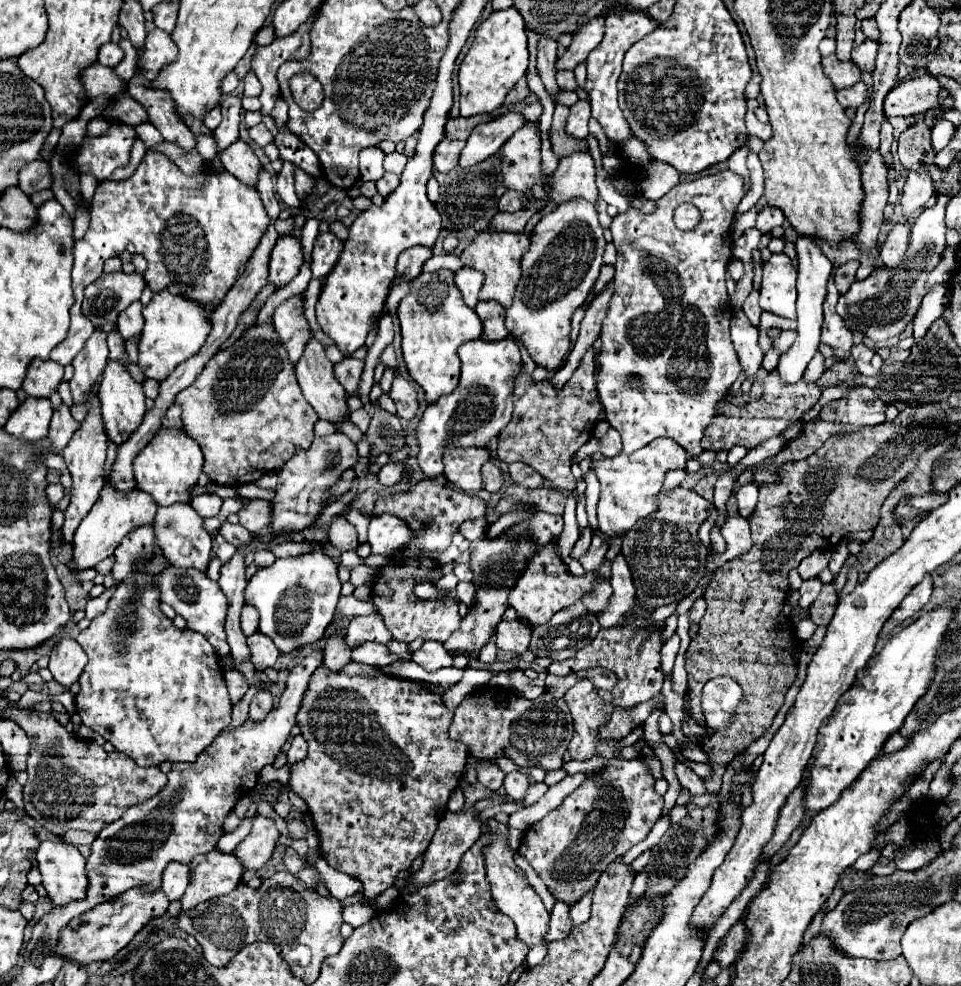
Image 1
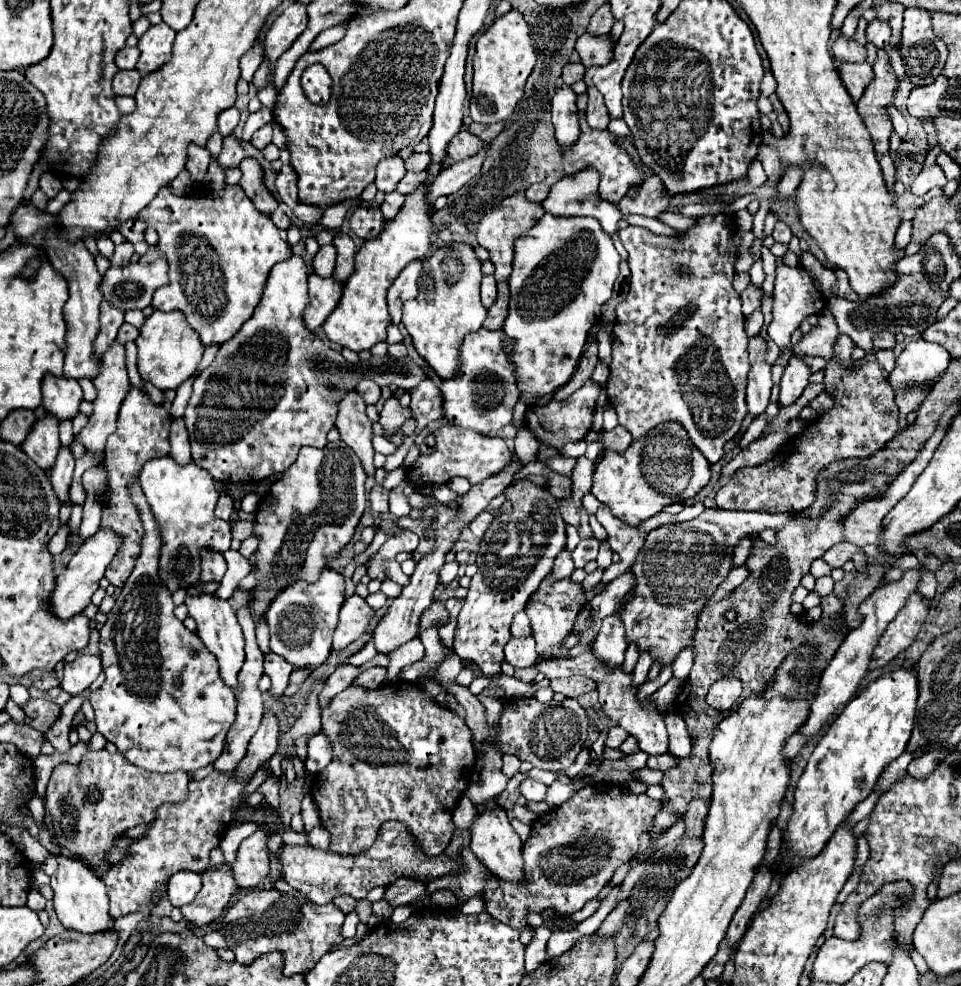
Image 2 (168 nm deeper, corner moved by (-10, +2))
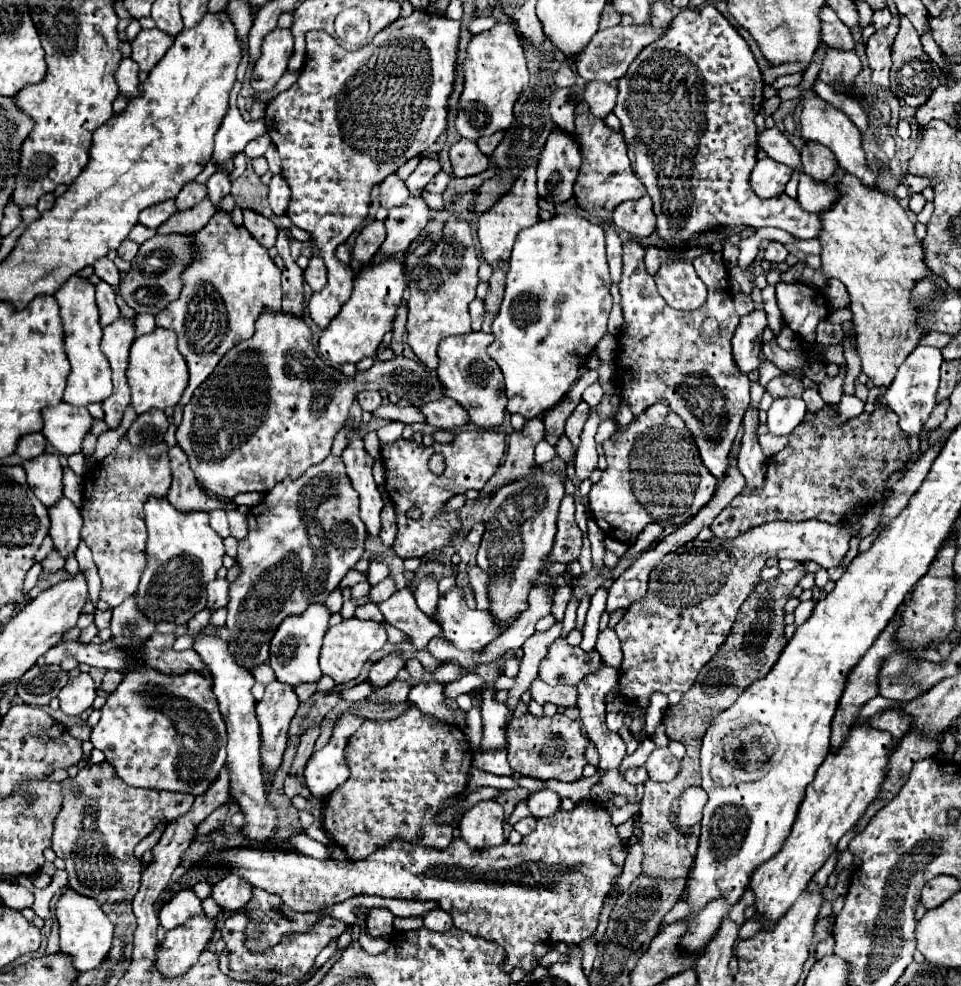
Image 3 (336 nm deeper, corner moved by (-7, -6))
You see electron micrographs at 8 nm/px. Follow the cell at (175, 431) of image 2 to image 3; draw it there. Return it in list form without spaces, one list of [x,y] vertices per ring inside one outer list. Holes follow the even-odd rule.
[[[176,444],[168,450],[170,456],[170,464],[172,464],[172,486],[168,490],[168,500],[172,504],[176,504],[178,510],[190,512],[190,510],[214,510],[214,508],[236,508],[234,502],[222,502],[218,498],[210,498],[196,482],[190,464],[188,464],[188,456],[186,452]]]

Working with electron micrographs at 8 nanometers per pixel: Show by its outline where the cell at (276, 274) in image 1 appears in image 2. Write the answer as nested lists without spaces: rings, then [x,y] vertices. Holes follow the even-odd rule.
[[[293,254],[291,260],[287,260],[287,262],[279,264],[279,266],[275,264],[275,268],[273,268],[271,274],[269,274],[269,280],[267,280],[263,298],[261,298],[261,302],[259,302],[259,308],[255,308],[255,314],[251,316],[251,320],[249,320],[247,324],[243,324],[243,328],[241,328],[231,340],[227,340],[225,344],[221,344],[215,362],[201,374],[201,378],[197,378],[197,380],[193,382],[193,394],[191,394],[191,398],[189,398],[189,404],[187,404],[187,410],[185,410],[185,418],[183,418],[183,420],[185,420],[187,432],[189,432],[189,440],[191,440],[191,448],[193,448],[193,462],[199,464],[203,470],[207,470],[207,472],[213,476],[213,480],[225,482],[225,484],[235,484],[235,482],[259,482],[259,480],[265,480],[265,478],[269,478],[269,476],[273,476],[273,474],[285,472],[285,470],[297,460],[297,454],[299,454],[299,450],[301,450],[303,446],[325,448],[325,444],[327,444],[327,432],[335,426],[337,404],[341,402],[341,398],[343,398],[347,392],[355,390],[355,388],[357,388],[355,384],[359,384],[359,380],[365,378],[367,374],[369,374],[369,378],[375,378],[375,382],[377,382],[379,386],[391,386],[391,384],[395,384],[397,380],[403,380],[403,382],[401,382],[401,388],[407,390],[407,392],[413,390],[413,388],[417,388],[419,382],[427,378],[427,372],[425,372],[417,362],[413,362],[409,356],[397,360],[397,358],[385,354],[385,356],[381,356],[381,358],[371,358],[371,360],[367,360],[367,362],[365,362],[365,360],[359,360],[357,364],[347,362],[347,360],[341,356],[341,352],[327,348],[327,346],[317,338],[317,334],[313,334],[313,332],[309,332],[309,330],[305,328],[305,324],[303,324],[303,310],[307,308],[307,302],[309,302],[309,296],[307,296],[307,266],[305,266],[305,260],[303,260],[301,256],[295,256],[295,254]]]

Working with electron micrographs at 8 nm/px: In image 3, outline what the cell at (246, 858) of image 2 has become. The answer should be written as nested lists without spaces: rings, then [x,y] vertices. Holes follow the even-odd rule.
[[[230,872],[218,884],[212,886],[212,896],[216,904],[224,910],[242,910],[252,898],[252,884],[248,884],[242,876]]]

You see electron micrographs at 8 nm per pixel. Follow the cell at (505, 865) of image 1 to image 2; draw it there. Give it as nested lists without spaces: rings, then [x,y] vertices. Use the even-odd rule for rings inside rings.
[[[503,808],[495,810],[485,810],[475,816],[471,824],[471,852],[499,878],[511,880],[511,882],[521,882],[523,878],[523,858],[521,858],[521,838],[515,834],[515,830],[509,824],[507,812]]]

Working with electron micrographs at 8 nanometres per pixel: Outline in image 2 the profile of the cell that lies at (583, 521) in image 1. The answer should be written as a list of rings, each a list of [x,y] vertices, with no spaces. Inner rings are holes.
[[[581,540],[579,546],[571,554],[575,568],[583,568],[587,562],[595,560],[597,550],[599,550],[599,540]]]

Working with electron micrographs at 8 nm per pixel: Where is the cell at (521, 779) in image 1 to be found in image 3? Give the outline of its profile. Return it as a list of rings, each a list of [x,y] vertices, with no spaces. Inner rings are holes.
[[[538,790],[528,796],[526,804],[534,818],[544,818],[544,816],[552,816],[558,810],[560,796],[552,790]]]

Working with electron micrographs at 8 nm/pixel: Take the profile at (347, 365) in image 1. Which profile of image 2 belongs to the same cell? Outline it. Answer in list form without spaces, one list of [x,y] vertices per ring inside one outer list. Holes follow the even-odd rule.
[[[363,378],[363,380],[359,382],[357,392],[363,396],[365,404],[377,404],[379,398],[381,398],[381,388],[379,388],[373,380],[367,380],[367,378]]]

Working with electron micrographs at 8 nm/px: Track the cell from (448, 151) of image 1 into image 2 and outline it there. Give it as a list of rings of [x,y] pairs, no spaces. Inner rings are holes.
[[[463,128],[463,130],[459,130],[459,134],[455,134],[453,140],[449,142],[447,154],[449,154],[455,162],[459,162],[459,160],[465,160],[465,158],[469,158],[469,156],[479,154],[483,146],[485,146],[483,140],[479,140],[477,136],[473,136],[469,130]]]

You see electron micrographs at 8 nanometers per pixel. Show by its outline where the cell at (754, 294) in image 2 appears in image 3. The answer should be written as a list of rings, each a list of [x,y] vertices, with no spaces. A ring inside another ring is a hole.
[[[750,312],[740,318],[740,324],[734,332],[732,340],[732,352],[738,368],[742,372],[752,372],[760,366],[760,342],[762,342],[762,332],[768,326],[766,322],[766,312]]]

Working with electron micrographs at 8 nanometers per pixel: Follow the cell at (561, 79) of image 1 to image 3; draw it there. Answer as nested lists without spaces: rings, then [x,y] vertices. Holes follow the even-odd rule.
[[[562,64],[560,66],[560,70],[554,76],[554,82],[556,82],[558,88],[568,88],[568,86],[574,86],[576,84],[576,74],[570,68],[570,64]]]

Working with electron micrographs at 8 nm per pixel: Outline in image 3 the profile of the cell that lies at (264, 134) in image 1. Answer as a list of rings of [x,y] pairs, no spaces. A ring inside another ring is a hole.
[[[264,134],[264,136],[256,138],[256,140],[252,140],[252,142],[248,144],[248,148],[244,148],[244,154],[246,154],[248,158],[264,156],[264,152],[268,150],[268,146],[270,146],[270,144],[272,144],[272,142],[270,142],[270,136],[268,136],[268,134]]]

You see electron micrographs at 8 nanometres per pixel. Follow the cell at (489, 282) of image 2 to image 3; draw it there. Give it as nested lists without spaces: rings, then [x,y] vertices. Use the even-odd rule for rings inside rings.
[[[476,298],[470,304],[470,318],[472,318],[472,330],[480,330],[484,320],[484,300]]]

